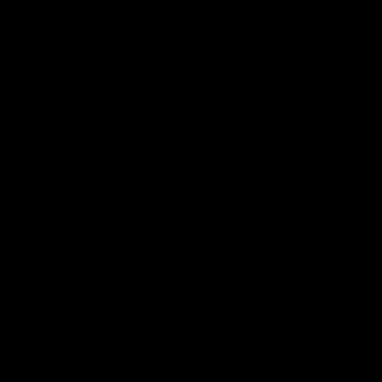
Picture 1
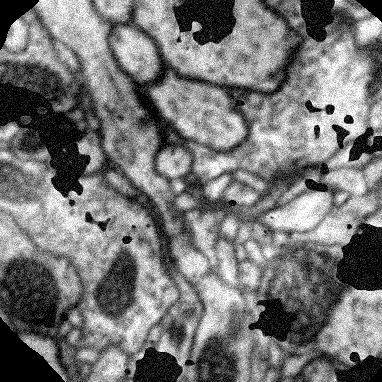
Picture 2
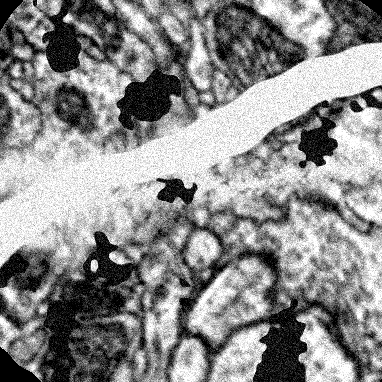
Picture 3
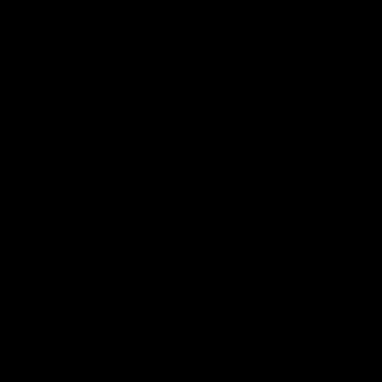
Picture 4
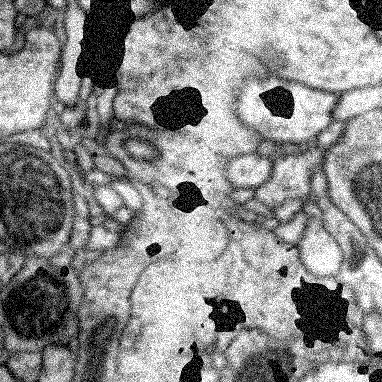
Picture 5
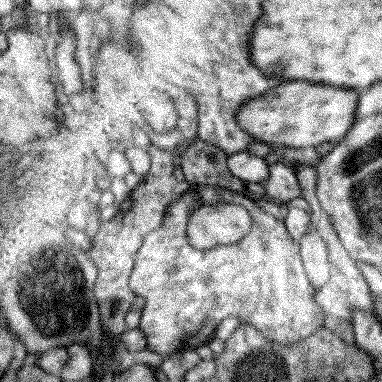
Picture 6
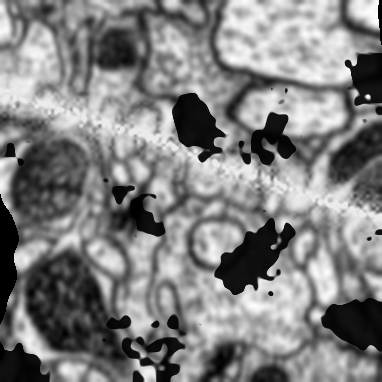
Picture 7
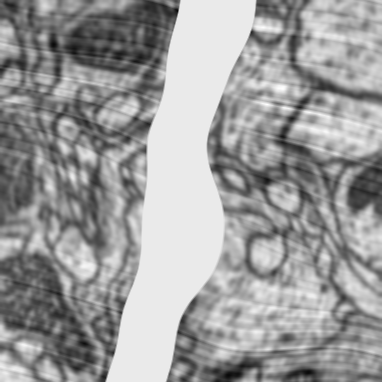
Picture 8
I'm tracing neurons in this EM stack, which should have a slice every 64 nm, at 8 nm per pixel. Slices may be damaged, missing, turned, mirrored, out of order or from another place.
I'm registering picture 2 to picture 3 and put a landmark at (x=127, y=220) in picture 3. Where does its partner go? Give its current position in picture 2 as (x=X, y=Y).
(x=106, y=197)

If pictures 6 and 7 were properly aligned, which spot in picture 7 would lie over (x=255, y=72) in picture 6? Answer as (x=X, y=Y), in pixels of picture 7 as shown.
(x=216, y=73)

